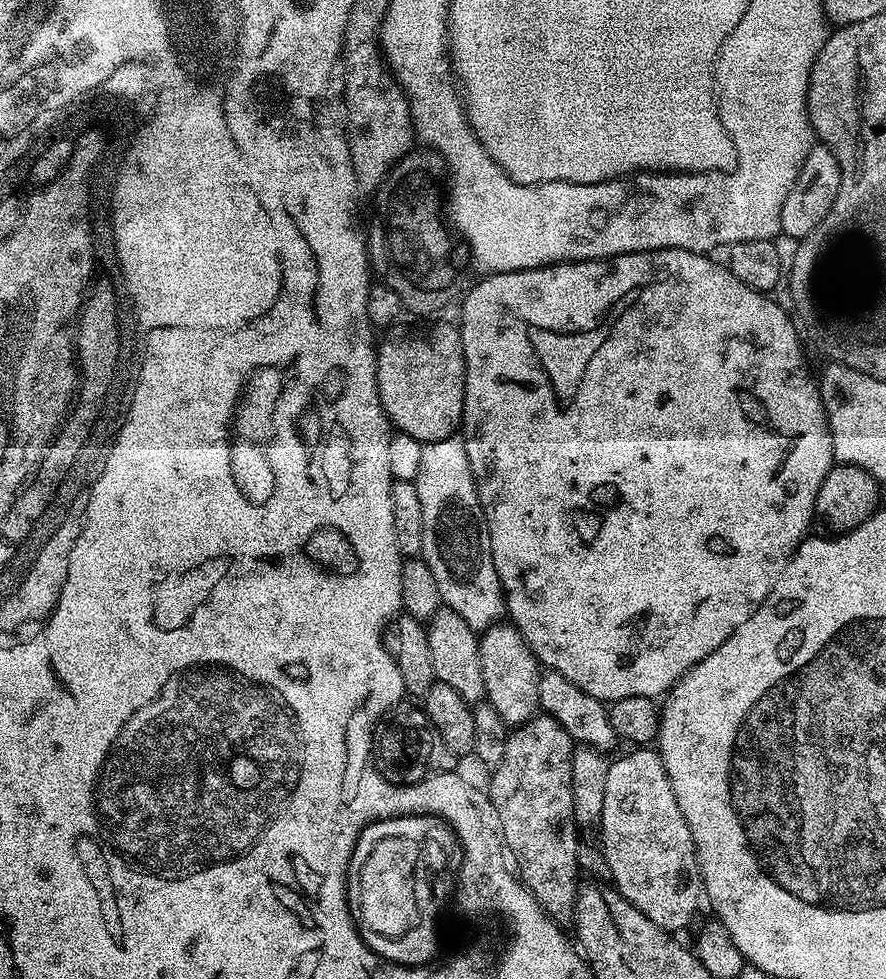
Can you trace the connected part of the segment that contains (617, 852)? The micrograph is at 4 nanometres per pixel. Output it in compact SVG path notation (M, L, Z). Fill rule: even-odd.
M652 750L636 751L640 752L620 756L616 761L613 759L609 763L598 821L600 828L598 840L602 845L606 862L610 864L613 875L611 883L616 891L625 896L638 910L642 910L642 914L646 914L646 918L650 918L655 927L676 934L679 933L679 928L684 928L691 922L700 900L702 904L700 865L696 863L696 847L692 835L674 798L674 792L659 755Z

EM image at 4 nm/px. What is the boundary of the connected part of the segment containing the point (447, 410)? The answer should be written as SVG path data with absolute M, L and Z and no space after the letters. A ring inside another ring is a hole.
M420 322L417 328L400 328L389 331L384 341L379 341L376 350L376 381L380 391L380 401L384 407L384 412L388 416L393 429L399 430L406 435L412 435L416 440L424 444L433 444L439 440L445 440L453 435L461 427L464 415L464 351L462 350L462 338L460 337L459 327L452 324L432 324L427 328L427 323Z

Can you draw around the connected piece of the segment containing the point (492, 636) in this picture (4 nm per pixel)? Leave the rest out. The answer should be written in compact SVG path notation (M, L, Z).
M493 622L479 633L484 696L487 703L498 710L505 724L519 726L537 715L540 708L538 682L542 668L516 625L511 622L502 623Z

